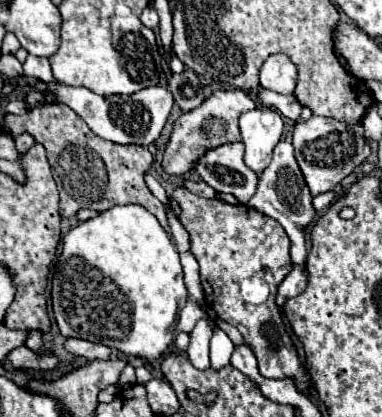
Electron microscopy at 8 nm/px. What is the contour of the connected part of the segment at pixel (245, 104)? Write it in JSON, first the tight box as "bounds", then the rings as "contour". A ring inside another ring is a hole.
{"bounds":[162,90,256,176],"contour":[[[218,90],[210,98],[206,98],[198,108],[184,112],[172,126],[168,144],[164,148],[164,158],[162,158],[162,168],[166,174],[176,174],[184,176],[186,172],[194,170],[194,164],[198,158],[202,158],[206,152],[230,144],[230,142],[240,142],[240,130],[238,130],[238,118],[242,112],[254,110],[256,102],[246,94],[238,90]]]}

